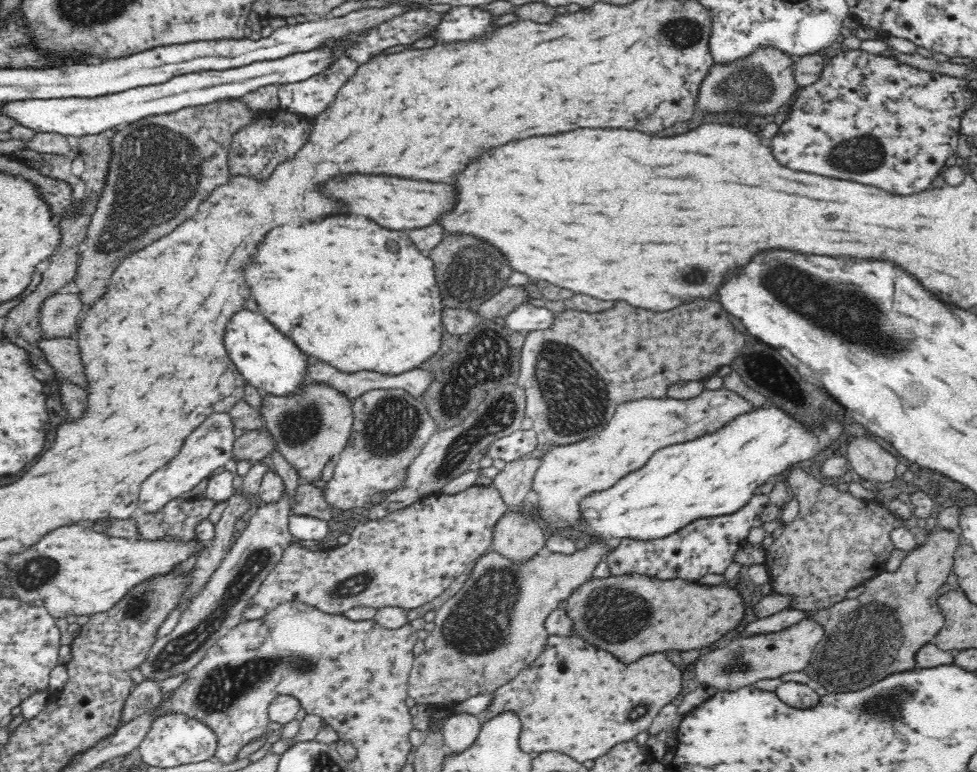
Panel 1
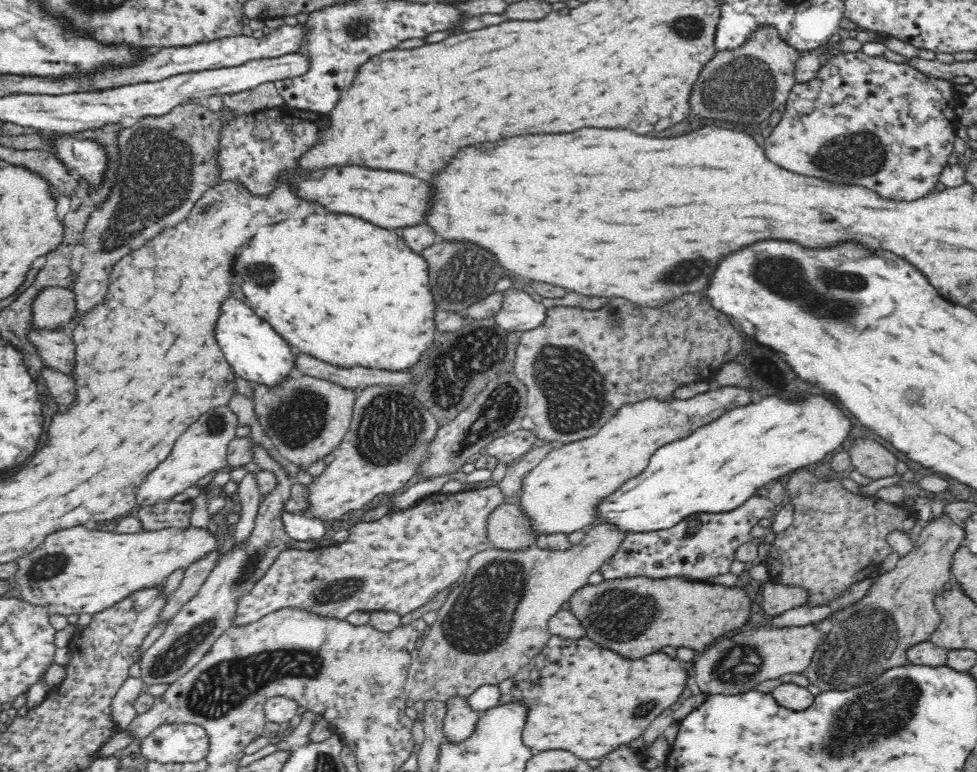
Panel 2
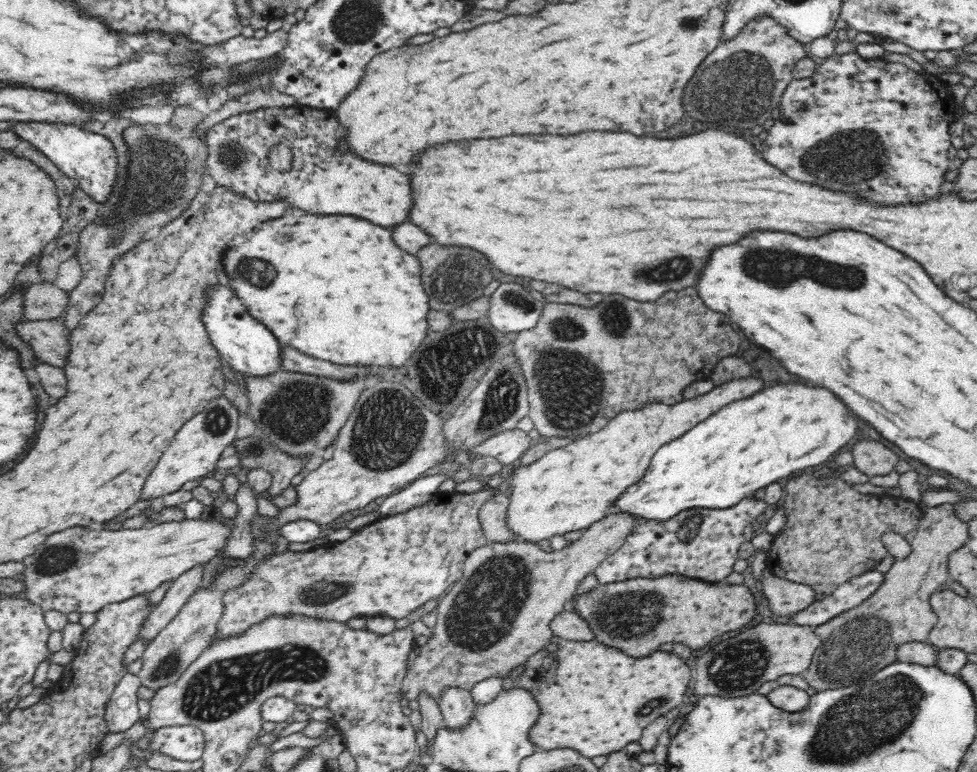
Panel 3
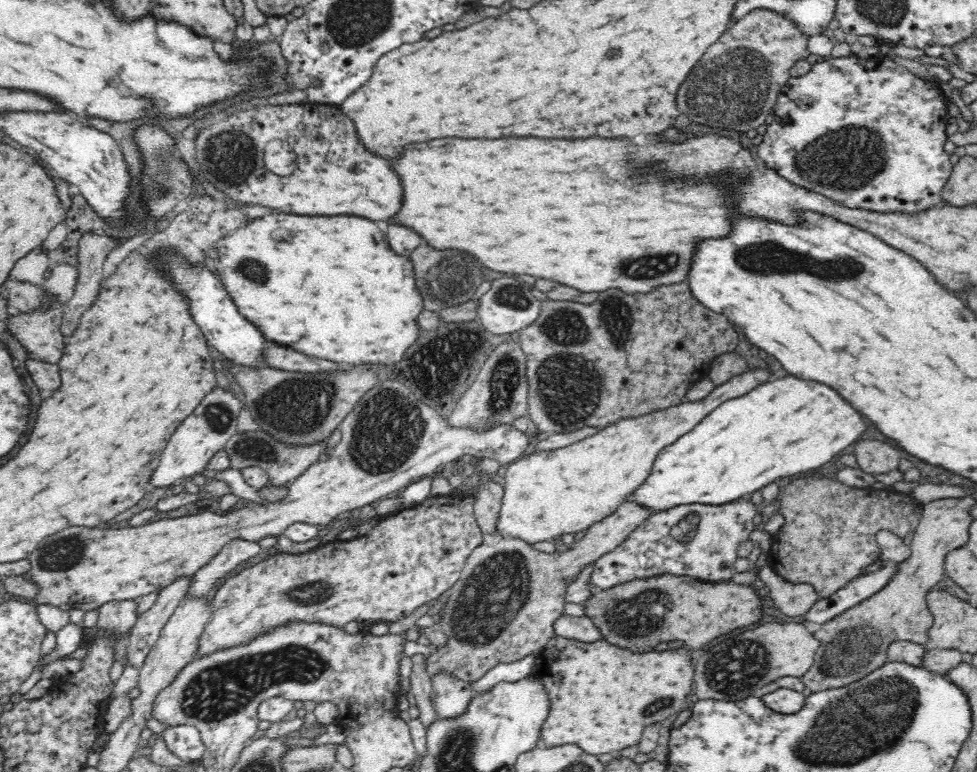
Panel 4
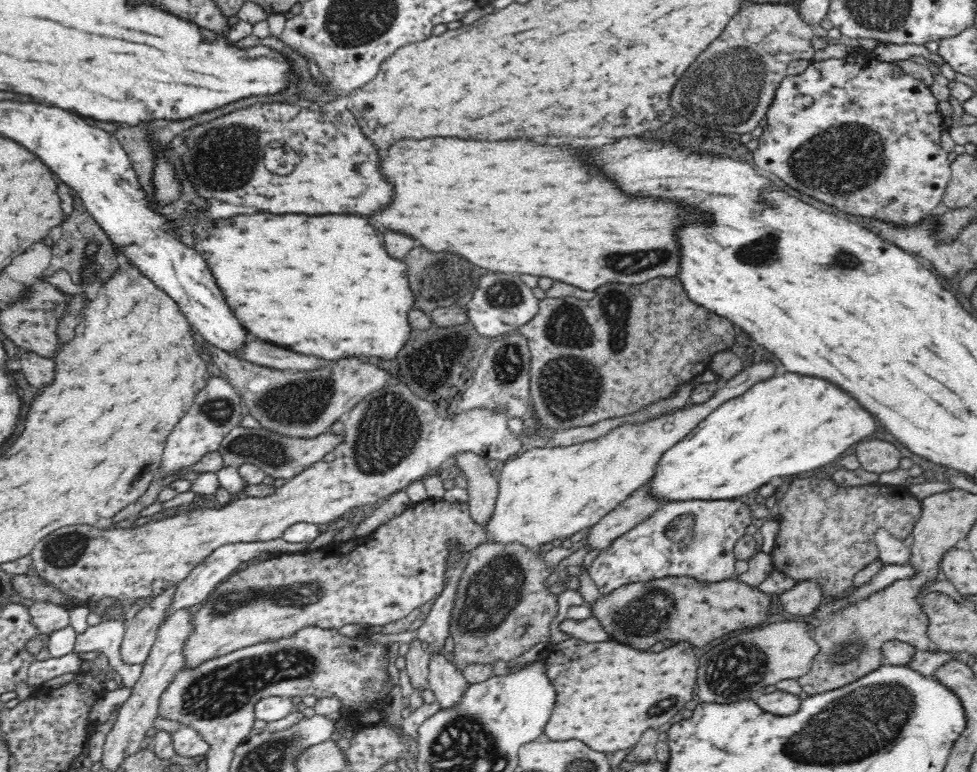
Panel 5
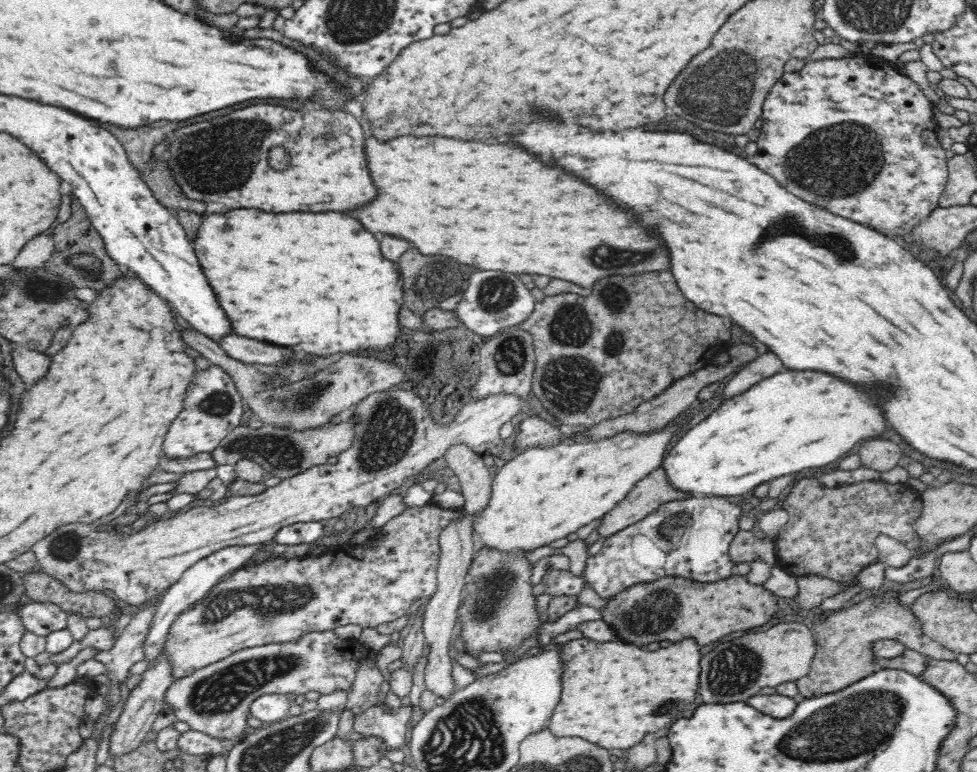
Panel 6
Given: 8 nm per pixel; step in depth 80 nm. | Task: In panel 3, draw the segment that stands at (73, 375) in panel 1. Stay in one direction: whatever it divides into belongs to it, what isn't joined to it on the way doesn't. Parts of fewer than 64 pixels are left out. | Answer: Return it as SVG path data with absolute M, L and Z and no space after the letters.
M60 317L53 321L20 321L16 326L22 341L33 348L38 362L66 368L70 356L70 331Z

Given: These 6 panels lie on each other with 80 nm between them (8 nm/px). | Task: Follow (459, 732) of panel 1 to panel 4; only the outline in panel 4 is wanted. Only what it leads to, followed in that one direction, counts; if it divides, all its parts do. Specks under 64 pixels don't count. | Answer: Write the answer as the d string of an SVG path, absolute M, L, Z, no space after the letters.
M438 673L431 684L436 692L433 703L440 719L462 716L475 695L470 683L446 673Z

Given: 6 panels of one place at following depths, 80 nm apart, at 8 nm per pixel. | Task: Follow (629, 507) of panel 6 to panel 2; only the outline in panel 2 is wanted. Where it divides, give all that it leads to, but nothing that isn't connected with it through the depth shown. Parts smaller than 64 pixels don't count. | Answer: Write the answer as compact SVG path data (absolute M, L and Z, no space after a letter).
M608 523L593 525L586 529L586 536L578 545L572 545L569 550L549 551L547 549L540 549L537 546L527 548L525 551L506 551L500 550L492 546L490 549L483 550L475 554L468 561L467 571L462 576L462 579L456 583L456 586L450 591L446 602L436 611L437 620L431 625L428 634L423 638L422 644L418 647L418 658L412 660L410 668L408 669L408 676L405 682L406 697L414 701L442 701L447 702L452 697L470 696L477 688L484 685L499 685L503 680L512 678L523 666L526 666L534 655L537 655L547 643L547 639L551 637L549 631L550 617L554 616L562 608L564 602L568 602L570 597L582 586L589 584L589 576L599 570L602 563L614 556L614 552L618 550L622 538L625 534L618 529L614 529L614 525Z

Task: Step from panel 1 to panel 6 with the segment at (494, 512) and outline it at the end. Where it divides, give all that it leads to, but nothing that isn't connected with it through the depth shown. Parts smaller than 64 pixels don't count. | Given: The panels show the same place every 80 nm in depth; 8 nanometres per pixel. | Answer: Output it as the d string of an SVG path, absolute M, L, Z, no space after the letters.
M428 502L422 506L410 506L404 509L402 514L391 518L384 526L381 526L376 531L377 535L374 537L374 542L370 546L359 548L359 546L350 545L338 545L338 546L326 546L322 552L318 555L308 554L302 557L278 557L264 561L261 564L242 567L238 569L228 577L225 577L220 581L212 590L200 601L193 605L186 611L183 611L177 616L177 620L171 625L169 637L165 642L165 652L173 664L171 670L172 676L176 678L182 678L182 676L190 676L192 672L204 666L214 664L214 662L221 661L222 658L234 654L237 650L244 648L252 648L252 646L262 646L265 644L290 642L292 640L298 640L302 634L306 632L318 631L334 631L340 626L347 626L348 624L356 624L362 629L377 628L383 623L392 623L397 619L401 619L402 616L408 615L416 607L416 602L420 598L430 598L437 591L437 566L439 556L441 553L441 546L439 545L440 533L450 524L459 521L462 517L466 516L466 512L461 508L449 508L444 509L438 506L436 503Z

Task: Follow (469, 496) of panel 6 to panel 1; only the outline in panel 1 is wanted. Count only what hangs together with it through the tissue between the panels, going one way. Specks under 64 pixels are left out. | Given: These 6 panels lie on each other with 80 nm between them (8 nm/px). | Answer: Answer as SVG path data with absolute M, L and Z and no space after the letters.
M506 511L493 528L492 550L514 563L527 563L536 555L546 553L546 537L537 520L528 519L516 512Z

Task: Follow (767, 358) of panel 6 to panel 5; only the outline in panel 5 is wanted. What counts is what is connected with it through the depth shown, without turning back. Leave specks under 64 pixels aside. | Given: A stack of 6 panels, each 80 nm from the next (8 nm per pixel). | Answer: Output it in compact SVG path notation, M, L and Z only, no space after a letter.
M747 362L742 372L732 380L724 383L706 402L691 403L684 407L669 411L667 414L646 420L642 423L625 423L618 426L600 438L561 447L537 447L516 458L504 462L500 471L500 494L494 507L492 518L488 521L487 529L497 542L520 542L536 549L537 545L545 542L559 543L564 536L572 536L594 526L601 518L610 514L622 501L625 501L636 490L645 487L654 477L658 460L668 448L678 444L687 434L690 434L702 420L705 420L724 402L746 393L758 382L774 377L776 366L772 362L750 364Z

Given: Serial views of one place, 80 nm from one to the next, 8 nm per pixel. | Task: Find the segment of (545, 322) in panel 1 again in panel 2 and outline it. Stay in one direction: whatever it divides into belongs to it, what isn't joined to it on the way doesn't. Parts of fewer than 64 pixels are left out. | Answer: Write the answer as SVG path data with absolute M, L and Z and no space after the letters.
M515 288L505 290L502 308L494 316L504 330L524 332L538 328L548 318L547 308L535 302L526 292Z

